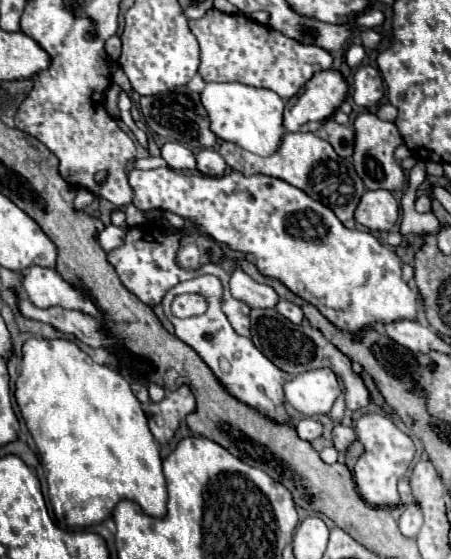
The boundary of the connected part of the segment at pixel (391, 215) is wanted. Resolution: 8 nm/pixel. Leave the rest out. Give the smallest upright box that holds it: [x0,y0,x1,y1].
[355,190,397,230]

